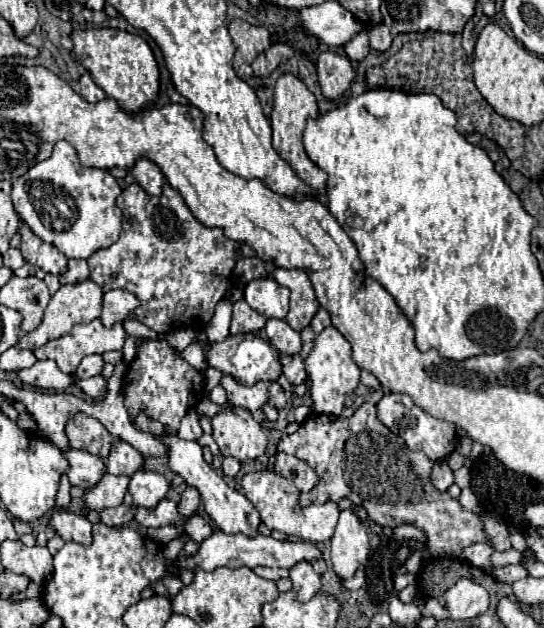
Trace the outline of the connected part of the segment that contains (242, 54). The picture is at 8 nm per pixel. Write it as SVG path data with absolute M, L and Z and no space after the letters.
M234 19L228 25L228 31L236 45L234 67L240 67L242 63L252 63L258 53L270 47L270 33L266 27L254 27L242 19Z

